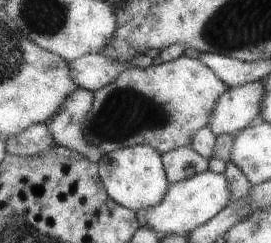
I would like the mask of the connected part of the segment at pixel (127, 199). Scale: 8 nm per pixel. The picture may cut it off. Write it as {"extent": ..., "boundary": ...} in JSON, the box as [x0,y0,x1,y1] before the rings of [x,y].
{"extent":[100,145,171,210],"boundary":[[[133,145],[105,153],[100,160],[101,178],[108,186],[109,194],[121,205],[131,210],[149,210],[164,200],[171,188],[164,167],[163,154],[149,145]]]}

